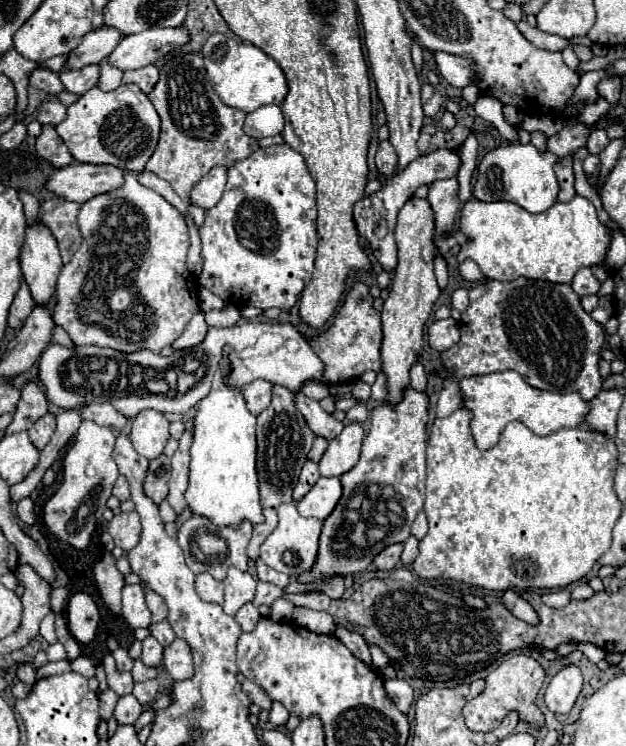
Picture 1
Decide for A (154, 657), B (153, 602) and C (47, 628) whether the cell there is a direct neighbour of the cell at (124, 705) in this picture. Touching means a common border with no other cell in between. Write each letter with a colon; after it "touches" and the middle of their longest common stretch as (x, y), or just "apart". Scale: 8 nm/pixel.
A: apart
B: apart
C: apart

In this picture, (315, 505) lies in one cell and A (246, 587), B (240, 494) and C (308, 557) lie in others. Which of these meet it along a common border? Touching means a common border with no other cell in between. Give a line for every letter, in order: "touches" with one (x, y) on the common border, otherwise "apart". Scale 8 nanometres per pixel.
A: apart
B: apart
C: touches (303, 515)

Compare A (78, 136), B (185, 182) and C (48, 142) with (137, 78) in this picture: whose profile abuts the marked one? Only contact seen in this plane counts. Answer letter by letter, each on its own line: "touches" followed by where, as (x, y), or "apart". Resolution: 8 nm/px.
A: touches (136, 86)
B: touches (156, 82)
C: apart

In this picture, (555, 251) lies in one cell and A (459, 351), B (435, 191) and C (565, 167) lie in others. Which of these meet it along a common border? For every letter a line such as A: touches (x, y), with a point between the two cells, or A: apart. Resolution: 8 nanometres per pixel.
A: touches (527, 278)
B: touches (459, 213)
C: touches (567, 201)

